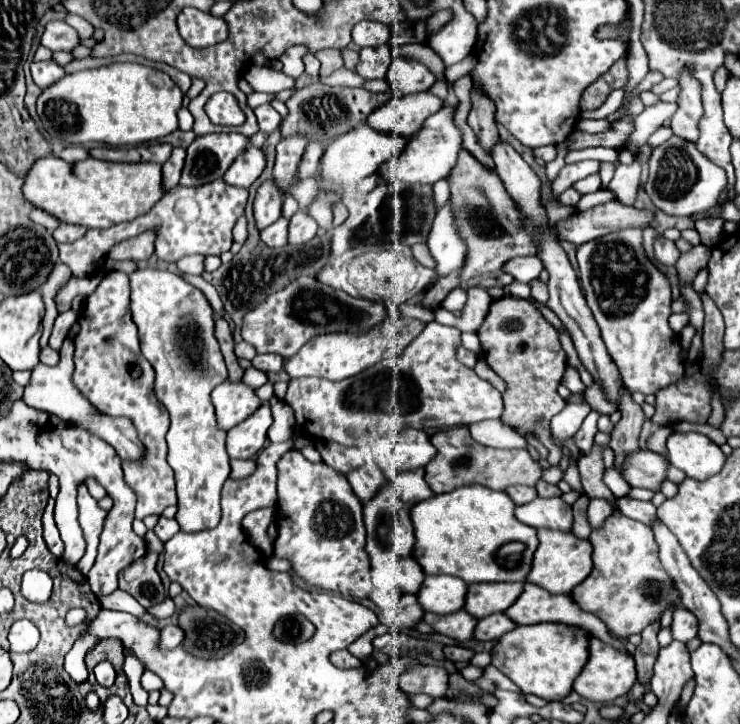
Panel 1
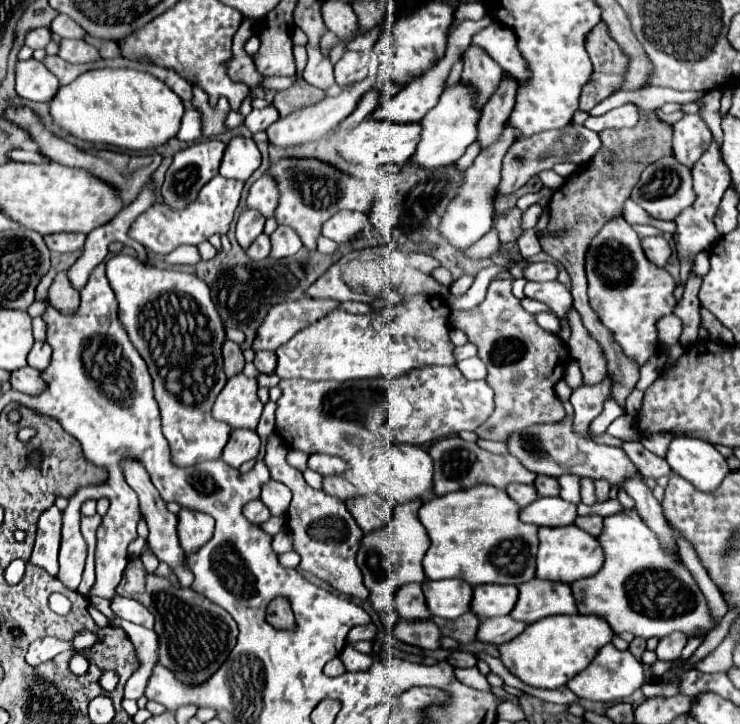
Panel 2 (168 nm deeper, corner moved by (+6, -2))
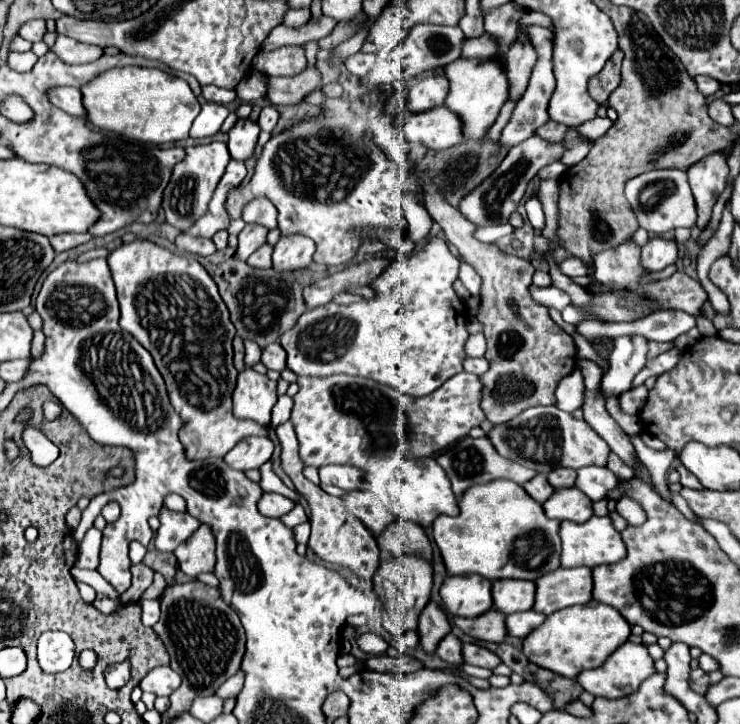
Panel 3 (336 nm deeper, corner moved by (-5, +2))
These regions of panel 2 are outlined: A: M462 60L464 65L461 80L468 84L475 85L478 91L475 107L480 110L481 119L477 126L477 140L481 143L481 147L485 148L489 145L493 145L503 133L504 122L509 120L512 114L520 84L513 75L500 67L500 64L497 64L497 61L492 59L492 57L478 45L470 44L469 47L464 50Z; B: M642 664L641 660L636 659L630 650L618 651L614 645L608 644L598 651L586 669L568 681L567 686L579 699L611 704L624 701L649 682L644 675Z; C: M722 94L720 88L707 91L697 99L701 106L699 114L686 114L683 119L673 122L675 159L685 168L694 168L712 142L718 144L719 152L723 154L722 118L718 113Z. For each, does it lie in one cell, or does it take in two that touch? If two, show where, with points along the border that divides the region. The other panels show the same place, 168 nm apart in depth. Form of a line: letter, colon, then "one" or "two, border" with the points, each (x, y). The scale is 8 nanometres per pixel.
A: two, border (506, 71), (499, 78), (499, 83), (481, 106), (480, 111)
B: one
C: two, border (700, 114), (711, 132), (713, 141)

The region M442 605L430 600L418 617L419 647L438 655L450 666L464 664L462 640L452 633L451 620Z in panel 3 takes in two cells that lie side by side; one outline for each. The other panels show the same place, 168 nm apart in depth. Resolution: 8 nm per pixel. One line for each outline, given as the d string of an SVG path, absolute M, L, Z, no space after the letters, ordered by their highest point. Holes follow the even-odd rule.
M430 600L418 617L419 647L425 652L434 653L435 648L447 633L452 632L451 620L442 605Z
M449 632L439 641L434 653L450 666L464 664L462 657L462 640L455 633Z

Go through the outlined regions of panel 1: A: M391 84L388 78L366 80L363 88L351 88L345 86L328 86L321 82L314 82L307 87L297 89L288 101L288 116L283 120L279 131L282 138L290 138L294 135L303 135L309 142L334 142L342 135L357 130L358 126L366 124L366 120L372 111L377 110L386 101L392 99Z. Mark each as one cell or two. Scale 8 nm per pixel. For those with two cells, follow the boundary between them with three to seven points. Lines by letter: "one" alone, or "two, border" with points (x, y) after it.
A: two, border (363, 88), (371, 92), (389, 91)

